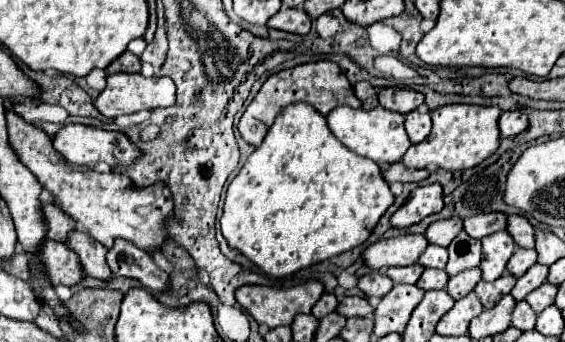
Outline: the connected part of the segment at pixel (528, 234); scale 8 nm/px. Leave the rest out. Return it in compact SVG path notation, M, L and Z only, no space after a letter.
M512 215L512 217L508 217L508 221L506 221L506 231L512 235L512 239L514 239L514 243L516 243L518 247L524 247L524 249L534 247L534 229L532 229L532 225L528 223L526 217L522 217L522 215Z

